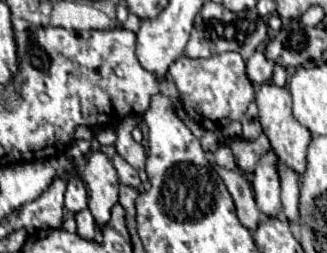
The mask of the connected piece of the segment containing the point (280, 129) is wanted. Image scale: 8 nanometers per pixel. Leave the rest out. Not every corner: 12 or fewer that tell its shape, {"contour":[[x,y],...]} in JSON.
{"contour":[[263,84],[255,102],[277,158],[301,176],[311,132],[291,94]]}

